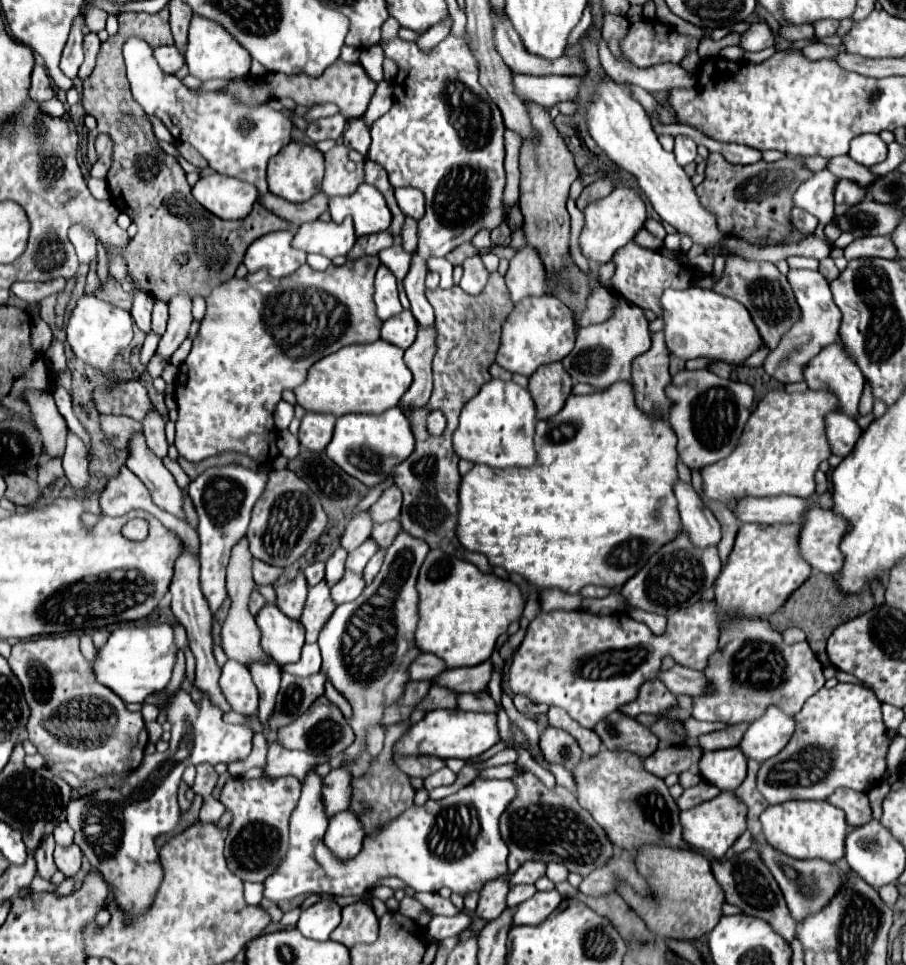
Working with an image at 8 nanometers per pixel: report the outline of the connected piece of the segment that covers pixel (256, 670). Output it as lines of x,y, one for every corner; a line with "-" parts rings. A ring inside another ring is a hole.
254,663
250,665
250,673
260,691
258,717
266,725
270,719
270,711
274,711
274,699
280,689
280,671
274,663

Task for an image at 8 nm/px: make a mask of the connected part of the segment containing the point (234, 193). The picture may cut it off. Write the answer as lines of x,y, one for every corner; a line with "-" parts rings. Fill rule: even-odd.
220,173
200,177
192,187
192,195
202,207
222,219
244,219
256,203
256,189
250,183

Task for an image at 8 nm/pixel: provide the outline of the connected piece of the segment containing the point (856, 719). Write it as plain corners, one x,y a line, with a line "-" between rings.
838,683
832,689
822,687
814,693
794,715
796,731
790,743
770,761
764,761
758,771
758,791
768,799
770,805
792,801
792,799
828,799
836,789
854,789
860,793
868,793
874,785
878,785
886,773
886,753
890,747
890,737
886,733
886,725
882,721
882,703
878,697
852,683

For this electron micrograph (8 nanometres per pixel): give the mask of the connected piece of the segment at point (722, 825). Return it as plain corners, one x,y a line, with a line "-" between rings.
722,791
718,797
700,803
688,811
680,813
680,823
684,827
684,839
702,853
712,853
716,859
724,857
734,841
746,831
746,805
732,791

